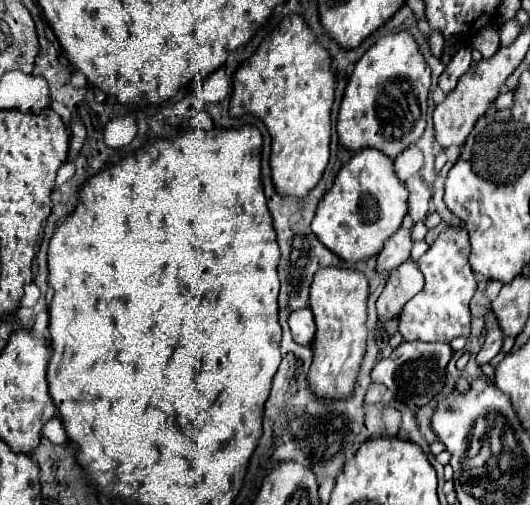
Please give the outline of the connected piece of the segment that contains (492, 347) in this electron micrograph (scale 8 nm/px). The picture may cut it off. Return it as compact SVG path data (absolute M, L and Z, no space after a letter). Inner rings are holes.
M489 312L487 318L485 318L485 330L487 330L487 334L485 334L485 344L483 344L481 352L477 354L477 364L479 364L479 366L491 362L491 360L499 354L499 350L501 350L501 346L503 346L503 338L505 338L493 312Z

